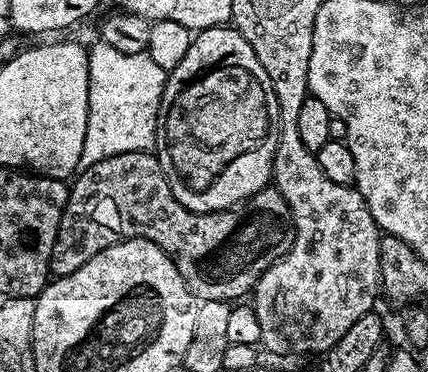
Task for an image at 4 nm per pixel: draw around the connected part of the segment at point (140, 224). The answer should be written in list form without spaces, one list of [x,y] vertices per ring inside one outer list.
[[[140,149],[86,164],[72,178],[49,272],[53,277],[71,275],[87,259],[127,237],[147,239],[159,246],[179,267],[179,275],[183,275],[194,297],[232,302],[244,298],[241,296],[246,296],[257,280],[288,253],[293,245],[293,217],[276,187],[263,188],[240,207],[220,213],[191,211],[171,195],[156,152]]]

